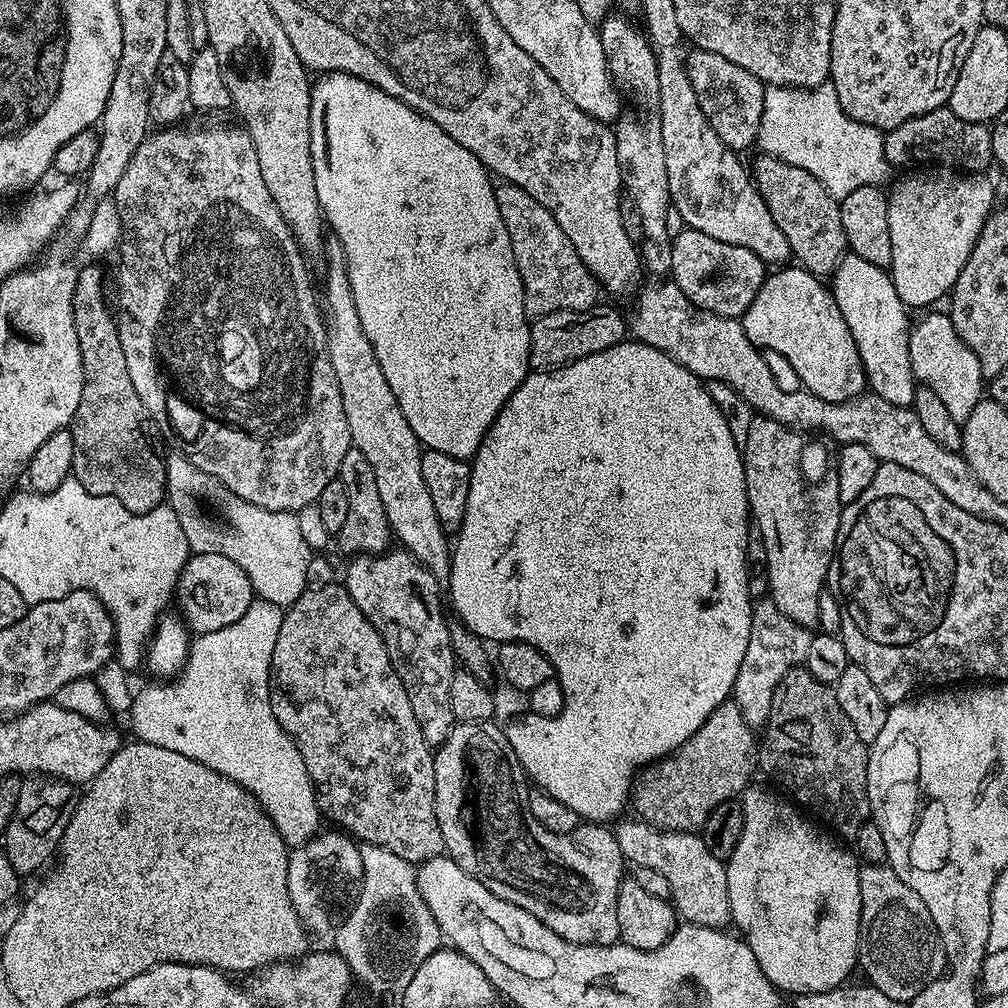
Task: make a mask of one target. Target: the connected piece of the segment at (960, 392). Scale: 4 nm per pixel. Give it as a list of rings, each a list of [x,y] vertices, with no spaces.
[[[929,311],[920,321],[911,325],[908,337],[910,338],[910,362],[912,373],[923,387],[934,390],[946,407],[954,422],[963,425],[966,418],[974,411],[974,406],[985,399],[986,377],[982,374],[982,366],[978,366],[978,357],[962,338],[958,338],[958,330],[954,330],[951,315]]]

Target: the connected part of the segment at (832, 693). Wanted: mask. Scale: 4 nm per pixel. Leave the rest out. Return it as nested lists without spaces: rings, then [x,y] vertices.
[[[803,666],[790,669],[782,678],[782,682],[778,682],[778,686],[774,690],[774,702],[770,702],[770,714],[768,715],[767,722],[764,723],[762,735],[764,737],[761,740],[759,737],[758,740],[759,771],[761,768],[774,783],[781,784],[789,792],[787,795],[797,805],[805,804],[806,807],[812,808],[813,814],[817,816],[817,818],[815,817],[817,821],[825,820],[834,831],[845,832],[848,838],[855,837],[856,831],[864,824],[869,823],[872,814],[872,807],[868,801],[868,754],[870,748],[869,745],[862,742],[862,738],[858,738],[858,733],[855,732],[854,726],[850,726],[850,718],[846,718],[846,714],[842,714],[842,706],[838,706],[838,698],[836,697],[836,690],[833,685],[818,682],[818,678],[814,678],[814,674],[810,674],[808,669]]]

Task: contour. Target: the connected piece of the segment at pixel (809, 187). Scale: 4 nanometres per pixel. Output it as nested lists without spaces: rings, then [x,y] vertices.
[[[767,154],[757,157],[750,164],[750,175],[774,222],[778,222],[778,230],[786,234],[795,263],[821,278],[831,277],[840,265],[840,259],[849,251],[846,230],[842,230],[840,201],[833,198],[830,190],[826,190],[810,170],[790,166],[790,162],[782,162]]]

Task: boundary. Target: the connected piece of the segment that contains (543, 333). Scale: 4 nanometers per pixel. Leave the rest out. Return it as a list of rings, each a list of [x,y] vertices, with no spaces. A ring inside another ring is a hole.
[[[600,307],[535,317],[530,324],[529,365],[537,372],[549,372],[621,343],[626,336],[626,316],[616,308]]]

